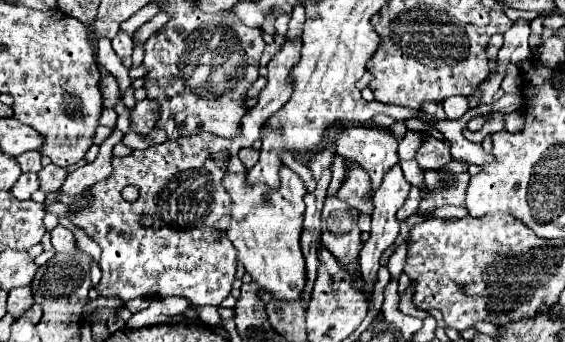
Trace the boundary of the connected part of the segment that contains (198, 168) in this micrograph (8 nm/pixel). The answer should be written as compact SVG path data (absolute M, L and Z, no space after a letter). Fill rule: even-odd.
M292 40L282 46L282 50L272 56L268 62L268 84L260 92L260 98L254 108L250 108L240 120L240 134L236 138L218 138L214 134L198 134L186 136L186 140L166 140L162 144L154 144L146 150L132 150L124 158L114 158L112 174L96 182L90 190L84 192L88 206L82 208L78 204L70 206L66 218L80 230L84 230L100 248L100 266L102 280L94 286L100 296L116 296L126 304L134 298L164 298L164 296L182 296L192 300L192 304L214 304L218 306L232 290L236 266L238 266L238 250L228 238L228 224L232 220L232 200L228 190L222 184L228 162L236 156L244 146L252 146L260 138L262 124L278 112L282 102L290 98L290 68L300 60L300 40ZM136 186L140 190L140 198L136 202L126 202L122 198L122 188ZM142 216L152 218L152 226L142 226Z

